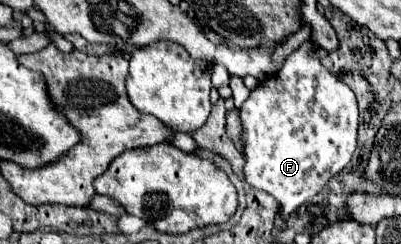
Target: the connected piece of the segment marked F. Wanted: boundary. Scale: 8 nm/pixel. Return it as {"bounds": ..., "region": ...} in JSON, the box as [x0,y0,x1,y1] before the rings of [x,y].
{"bounds":[241,39,359,215],"region":[[[307,39],[305,43],[301,43],[299,49],[293,51],[293,53],[287,57],[287,61],[285,61],[285,65],[281,67],[281,71],[277,73],[277,77],[269,77],[269,79],[265,79],[261,85],[257,85],[257,87],[251,91],[249,99],[243,103],[243,109],[241,109],[243,141],[245,141],[243,153],[245,153],[245,161],[247,161],[247,163],[245,163],[245,179],[247,179],[249,185],[253,185],[253,187],[257,187],[257,189],[267,191],[269,195],[273,195],[273,197],[279,201],[283,215],[289,215],[289,213],[295,211],[299,205],[303,205],[303,203],[309,201],[313,195],[317,195],[317,193],[329,183],[329,179],[331,179],[333,175],[337,175],[337,173],[351,161],[351,155],[353,155],[353,151],[357,149],[357,125],[359,125],[359,123],[357,123],[357,117],[359,117],[359,113],[357,113],[355,95],[353,95],[353,91],[351,91],[339,77],[331,75],[331,73],[321,65],[321,61],[319,61],[319,57],[315,55],[315,51],[317,51],[317,45],[315,45],[313,41]]]}

